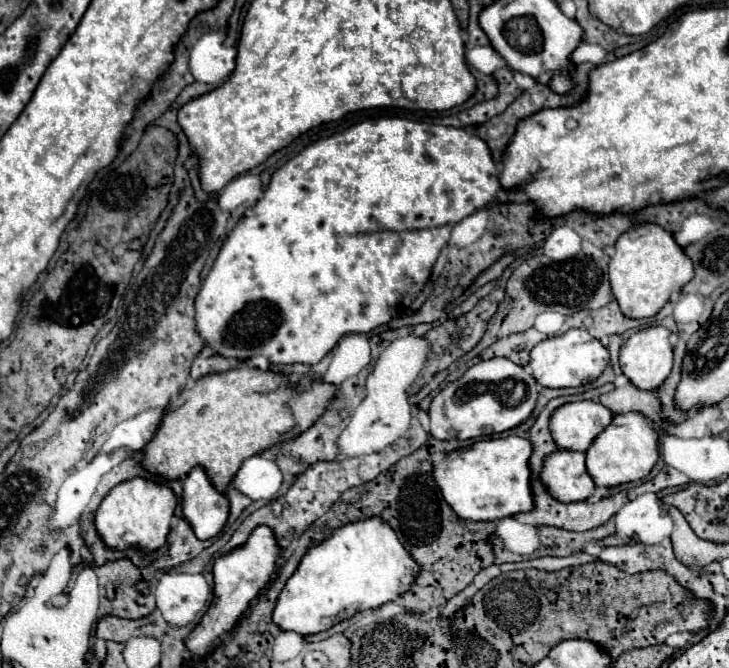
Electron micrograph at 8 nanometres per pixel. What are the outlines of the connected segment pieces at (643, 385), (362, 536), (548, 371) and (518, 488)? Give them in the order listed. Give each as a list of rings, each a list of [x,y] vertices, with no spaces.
[[[657,325],[657,327],[647,327],[633,333],[619,351],[619,365],[637,389],[641,391],[657,389],[669,377],[671,365],[673,365],[673,347],[669,343],[669,331]]]
[[[379,517],[349,523],[305,553],[277,599],[273,623],[281,631],[295,631],[299,635],[327,631],[359,611],[375,609],[401,597],[411,589],[417,573],[417,563],[399,543],[395,531]]]
[[[569,329],[565,335],[545,339],[531,351],[529,369],[543,387],[579,387],[601,375],[609,361],[609,351],[585,329]]]
[[[509,435],[479,441],[467,449],[457,449],[445,459],[433,463],[433,479],[451,509],[469,521],[495,521],[521,511],[533,509],[529,489],[529,455],[531,443],[525,437]]]

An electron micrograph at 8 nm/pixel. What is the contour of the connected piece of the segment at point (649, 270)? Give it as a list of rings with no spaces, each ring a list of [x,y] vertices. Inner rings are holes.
[[[643,223],[637,225],[633,229],[629,229],[627,233],[623,233],[617,239],[615,245],[615,255],[609,261],[609,281],[611,281],[611,289],[615,293],[615,299],[621,307],[621,313],[625,317],[653,317],[671,297],[671,293],[681,291],[689,281],[693,279],[693,263],[691,259],[683,253],[683,249],[677,245],[673,233],[665,231],[663,227],[655,225],[655,223]]]

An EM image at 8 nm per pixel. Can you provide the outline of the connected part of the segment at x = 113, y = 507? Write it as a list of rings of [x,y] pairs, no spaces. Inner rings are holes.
[[[133,477],[121,481],[107,493],[95,513],[95,527],[109,547],[141,547],[147,551],[155,551],[167,541],[169,523],[175,513],[175,507],[177,495],[165,483],[147,477]]]

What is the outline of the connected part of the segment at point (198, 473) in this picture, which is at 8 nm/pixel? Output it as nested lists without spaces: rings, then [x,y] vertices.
[[[195,467],[183,481],[183,517],[191,523],[199,539],[215,537],[227,517],[229,499],[217,491],[203,467]]]

